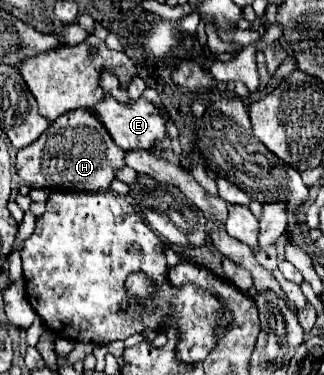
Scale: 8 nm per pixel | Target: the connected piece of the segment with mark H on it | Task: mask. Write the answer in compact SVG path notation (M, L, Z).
M72 110L56 118L36 140L36 144L18 150L16 170L18 176L44 190L84 190L84 192L104 192L116 178L116 170L124 168L126 150L116 146L104 124L92 110Z

